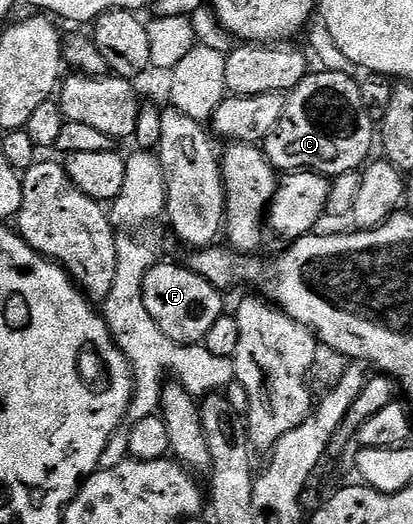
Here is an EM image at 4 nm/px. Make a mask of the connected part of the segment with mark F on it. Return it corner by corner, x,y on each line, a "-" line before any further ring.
158,262
151,266
151,270
147,270
147,278
143,278
143,302
146,303
147,310
151,318
155,318
155,326
159,326
159,330
163,330
163,334
167,334
167,338
176,344
197,346
204,341
207,330
211,330
211,326
215,326
215,322
226,315
225,300
221,296
224,296
222,289
211,286
207,278
199,278
199,274
192,272
184,263

